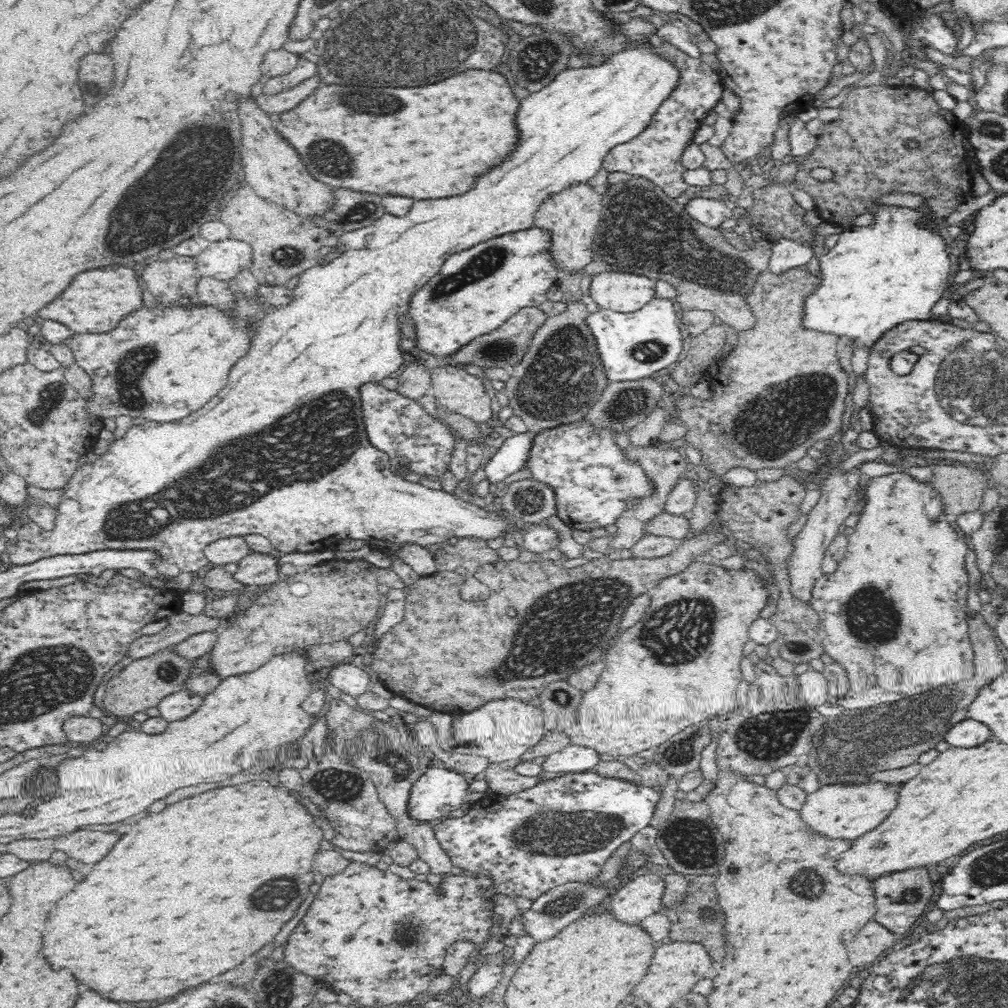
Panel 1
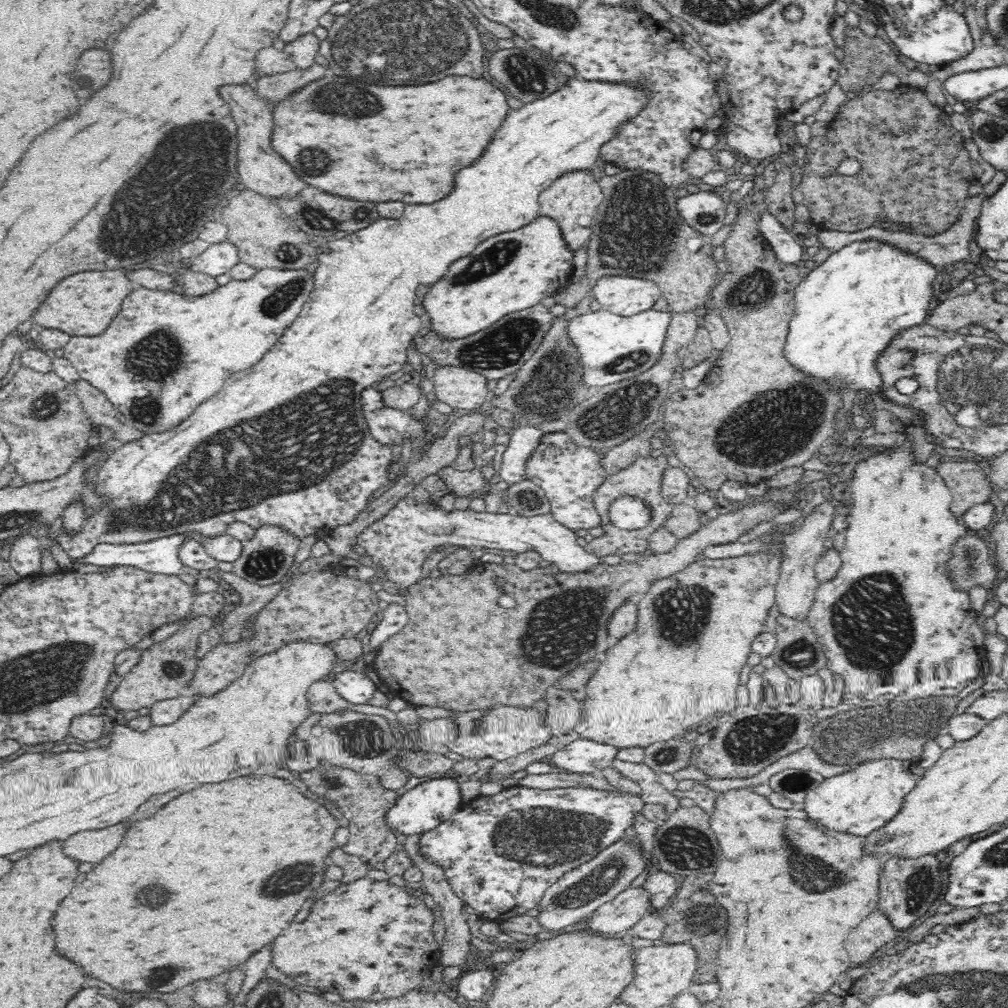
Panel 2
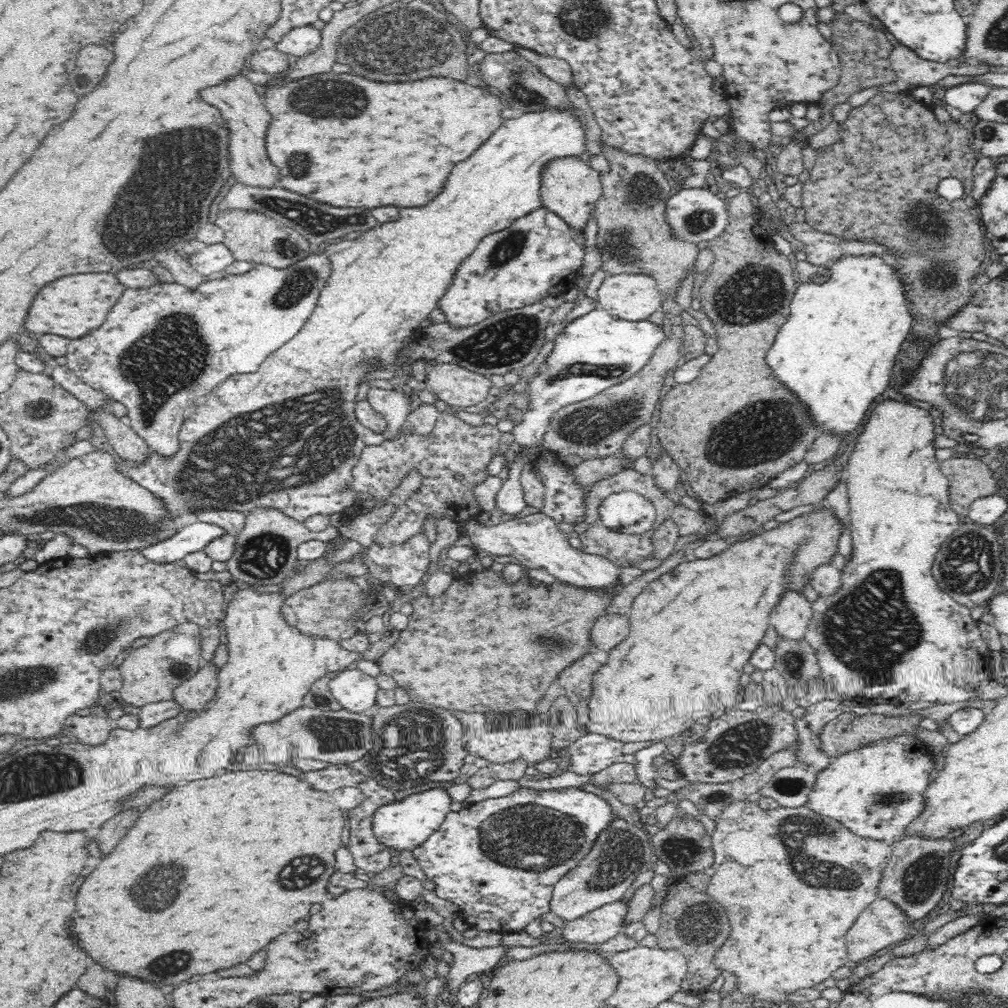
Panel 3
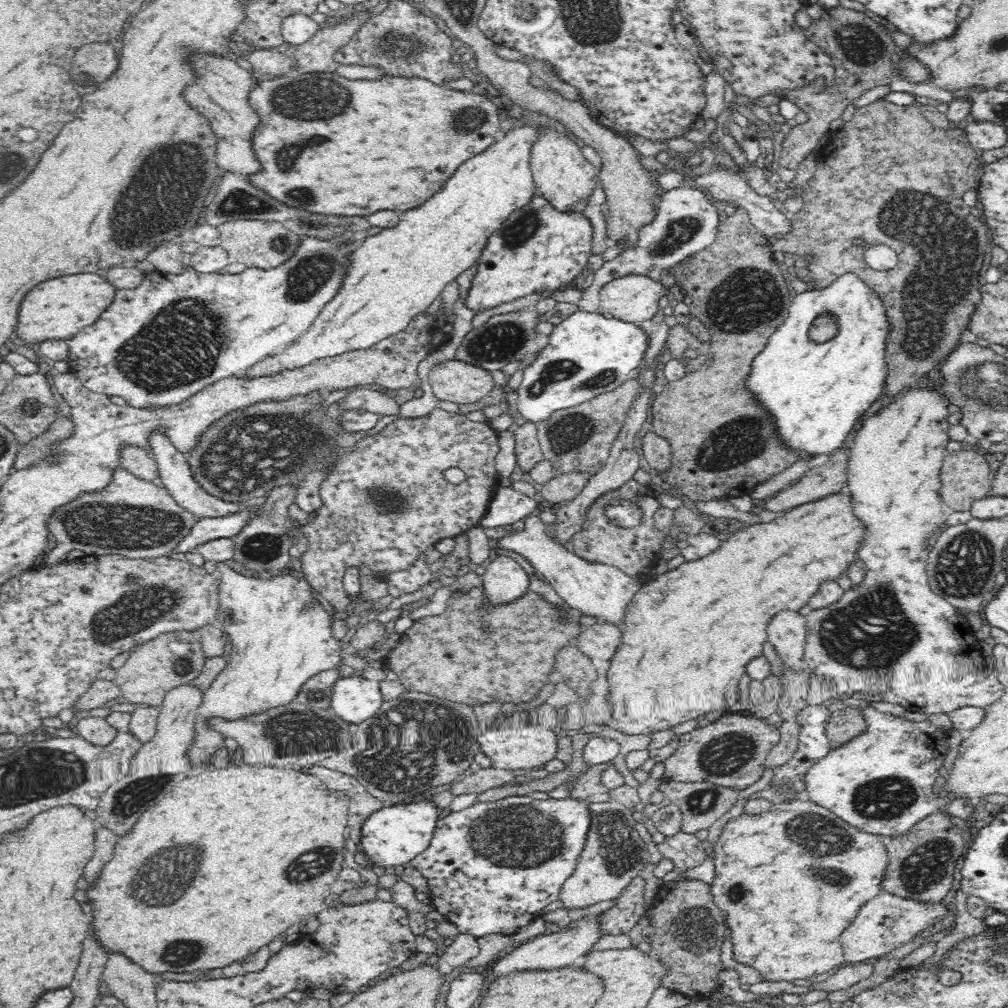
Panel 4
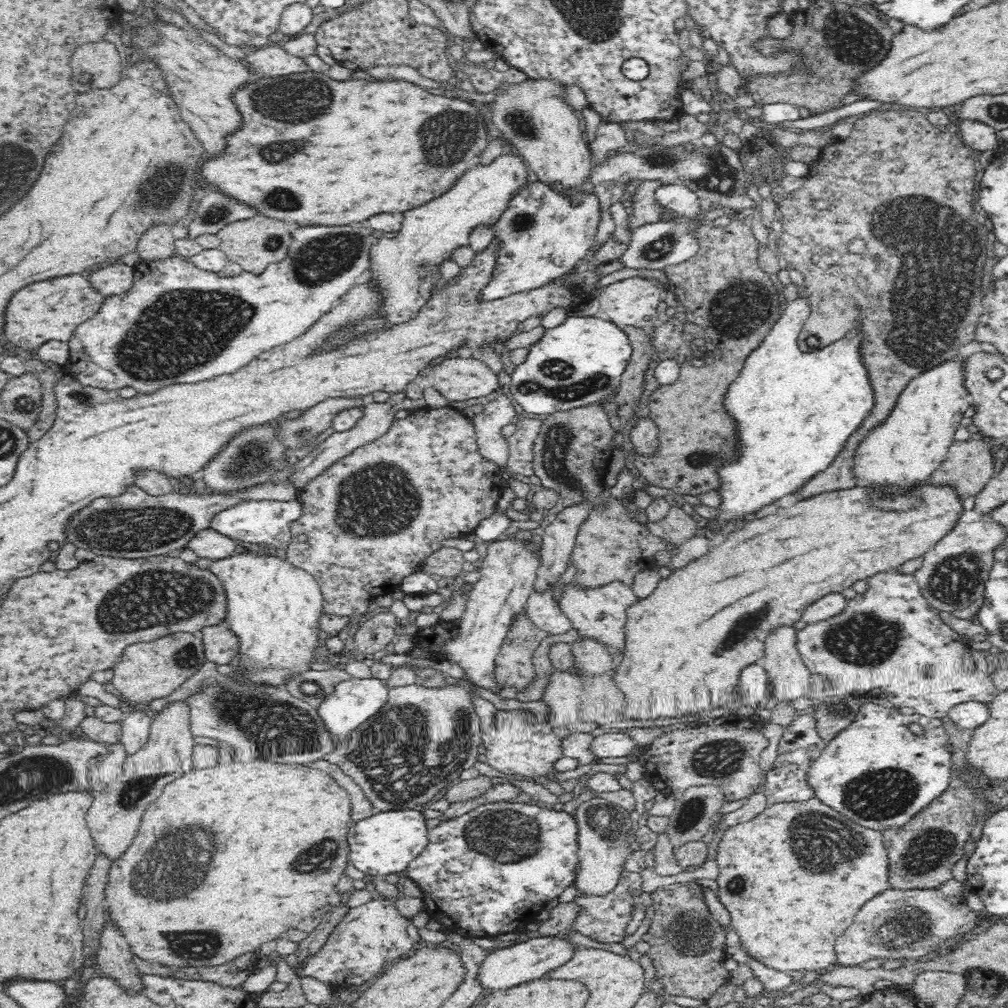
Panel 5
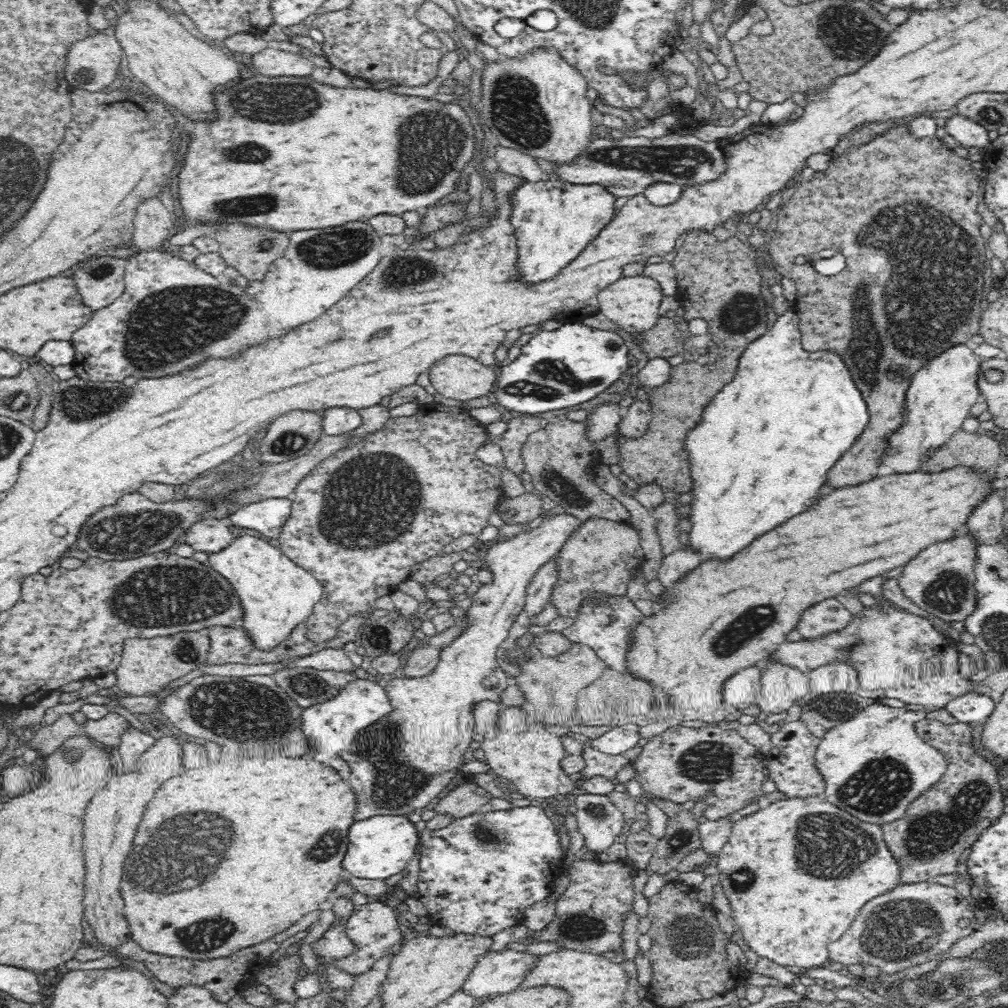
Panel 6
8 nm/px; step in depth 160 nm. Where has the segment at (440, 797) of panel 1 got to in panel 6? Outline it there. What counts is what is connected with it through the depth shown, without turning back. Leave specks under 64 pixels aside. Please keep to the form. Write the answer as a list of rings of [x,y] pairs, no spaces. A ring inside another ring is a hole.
[[[376,815],[354,820],[348,831],[348,846],[344,856],[345,873],[351,877],[383,880],[402,872],[421,844],[420,832],[406,815]]]

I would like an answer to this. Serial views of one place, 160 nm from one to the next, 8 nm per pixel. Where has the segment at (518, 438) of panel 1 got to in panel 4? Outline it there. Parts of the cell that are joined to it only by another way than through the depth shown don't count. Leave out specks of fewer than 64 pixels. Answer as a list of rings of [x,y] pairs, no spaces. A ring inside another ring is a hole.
[[[576,311],[562,321],[556,322],[550,335],[548,345],[537,354],[536,359],[523,368],[523,378],[518,388],[519,413],[526,422],[538,425],[548,421],[552,413],[563,409],[571,409],[586,401],[591,401],[599,394],[614,390],[626,382],[639,369],[644,361],[644,354],[648,350],[650,337],[648,333],[631,322],[602,313]],[[497,487],[491,496],[486,514],[480,525],[484,528],[506,527],[532,514],[536,503],[532,497],[514,489],[514,487]]]

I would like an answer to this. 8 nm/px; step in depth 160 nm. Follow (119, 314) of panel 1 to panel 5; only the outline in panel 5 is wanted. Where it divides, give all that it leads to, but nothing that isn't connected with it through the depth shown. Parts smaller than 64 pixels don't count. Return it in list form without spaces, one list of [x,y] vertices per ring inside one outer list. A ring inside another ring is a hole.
[[[80,274],[36,282],[32,286],[26,286],[24,290],[20,290],[20,294],[16,294],[16,298],[12,298],[12,306],[8,306],[6,338],[23,350],[31,351],[48,341],[67,342],[78,324],[94,318],[104,300],[104,294]]]

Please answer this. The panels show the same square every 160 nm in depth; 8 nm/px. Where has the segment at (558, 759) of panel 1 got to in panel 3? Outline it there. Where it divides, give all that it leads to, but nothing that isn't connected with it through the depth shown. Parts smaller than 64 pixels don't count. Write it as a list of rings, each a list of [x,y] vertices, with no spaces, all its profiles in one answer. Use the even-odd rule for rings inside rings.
[[[584,732],[562,752],[570,760],[569,770],[576,774],[598,774],[623,759],[623,744],[600,734]]]

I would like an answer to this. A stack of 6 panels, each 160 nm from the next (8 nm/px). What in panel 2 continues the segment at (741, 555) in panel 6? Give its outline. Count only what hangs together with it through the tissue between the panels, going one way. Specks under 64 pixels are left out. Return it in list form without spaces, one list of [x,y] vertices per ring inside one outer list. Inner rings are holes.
[[[771,549],[768,551],[756,552],[754,554],[744,554],[736,558],[726,559],[704,559],[696,561],[682,569],[679,573],[674,573],[668,578],[662,578],[654,582],[650,586],[646,595],[638,598],[638,626],[634,632],[630,632],[628,636],[624,636],[614,648],[610,648],[606,652],[606,660],[601,663],[600,668],[586,684],[586,699],[581,704],[582,724],[578,726],[578,734],[580,739],[588,741],[608,744],[620,750],[623,748],[643,748],[646,749],[650,744],[656,742],[666,742],[672,738],[678,737],[688,729],[703,723],[712,723],[717,715],[725,715],[731,713],[738,705],[738,686],[740,686],[740,673],[746,665],[747,658],[752,652],[751,644],[758,634],[767,630],[766,614],[770,611],[770,606],[776,604],[774,602],[774,586],[779,580],[779,552],[780,549]]]

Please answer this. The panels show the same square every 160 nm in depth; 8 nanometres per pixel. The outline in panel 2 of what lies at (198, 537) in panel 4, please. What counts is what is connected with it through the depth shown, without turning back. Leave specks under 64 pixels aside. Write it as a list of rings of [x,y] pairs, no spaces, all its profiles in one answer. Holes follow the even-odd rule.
[[[161,536],[138,544],[98,544],[90,554],[77,559],[72,558],[72,561],[82,566],[129,566],[152,574],[180,576],[183,571],[180,569],[182,564],[179,562],[177,552],[182,541],[181,536]]]

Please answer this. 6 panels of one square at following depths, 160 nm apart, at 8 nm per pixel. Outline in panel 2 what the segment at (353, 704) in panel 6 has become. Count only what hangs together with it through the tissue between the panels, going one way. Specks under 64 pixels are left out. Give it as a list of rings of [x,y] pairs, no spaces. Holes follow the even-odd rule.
[[[352,670],[333,674],[330,677],[336,692],[353,704],[364,704],[372,698],[377,685],[366,675]]]

